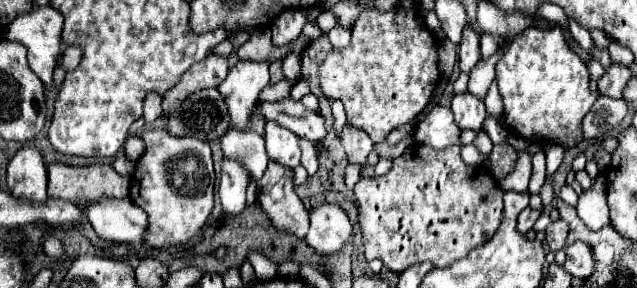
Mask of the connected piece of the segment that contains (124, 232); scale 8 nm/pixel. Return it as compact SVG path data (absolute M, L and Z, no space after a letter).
M100 199L86 209L88 221L100 239L124 245L142 245L148 229L146 213L130 199Z

